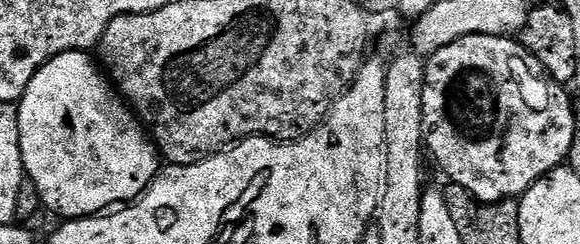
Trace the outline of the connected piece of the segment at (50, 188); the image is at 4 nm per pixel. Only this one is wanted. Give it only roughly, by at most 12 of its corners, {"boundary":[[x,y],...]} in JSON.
{"boundary":[[87,52],[53,58],[19,109],[44,209],[126,206],[161,171]]}

